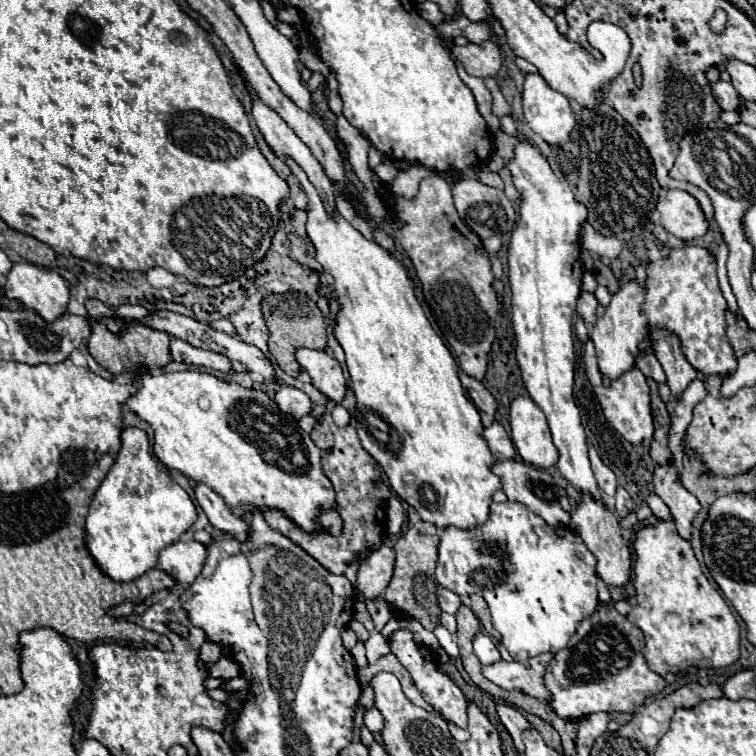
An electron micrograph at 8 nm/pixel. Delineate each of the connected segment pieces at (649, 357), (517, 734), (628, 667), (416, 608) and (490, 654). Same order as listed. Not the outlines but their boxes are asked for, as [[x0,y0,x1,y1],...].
[[637,335,667,384],[497,702,533,752],[545,606,665,720],[381,508,441,630],[473,632,501,664]]

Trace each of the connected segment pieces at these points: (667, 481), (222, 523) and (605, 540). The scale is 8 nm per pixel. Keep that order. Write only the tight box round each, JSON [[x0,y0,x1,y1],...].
[[653,464,701,540],[195,484,249,542],[571,496,631,588]]

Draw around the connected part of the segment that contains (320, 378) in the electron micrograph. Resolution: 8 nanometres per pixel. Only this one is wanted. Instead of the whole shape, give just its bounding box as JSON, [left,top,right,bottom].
[297,350,347,402]

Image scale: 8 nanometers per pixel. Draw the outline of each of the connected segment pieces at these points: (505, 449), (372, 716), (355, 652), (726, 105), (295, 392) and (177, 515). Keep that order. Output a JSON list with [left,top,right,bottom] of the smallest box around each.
[[483,422,517,460],[365,708,383,732],[350,641,367,668],[711,80,741,110],[275,386,313,418],[85,428,197,582]]

